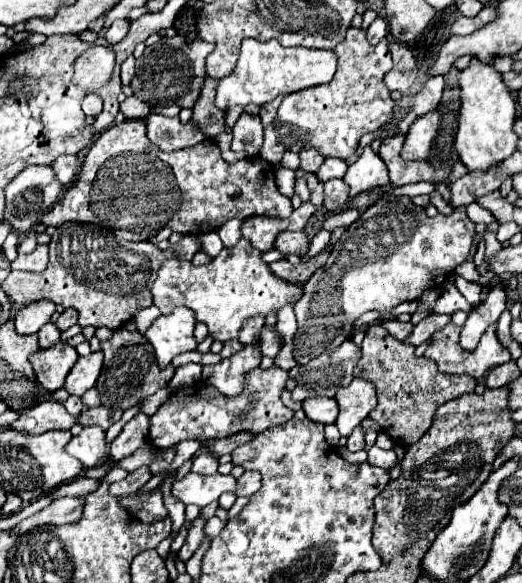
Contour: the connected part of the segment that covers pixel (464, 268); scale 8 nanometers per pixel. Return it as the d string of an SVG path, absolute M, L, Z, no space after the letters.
M473 258L466 260L464 263L456 267L454 270L454 274L480 285L484 285L486 283L493 283L494 280L498 278L496 277L496 275L494 275L494 273L486 274L485 276L479 275L479 273L476 271Z

